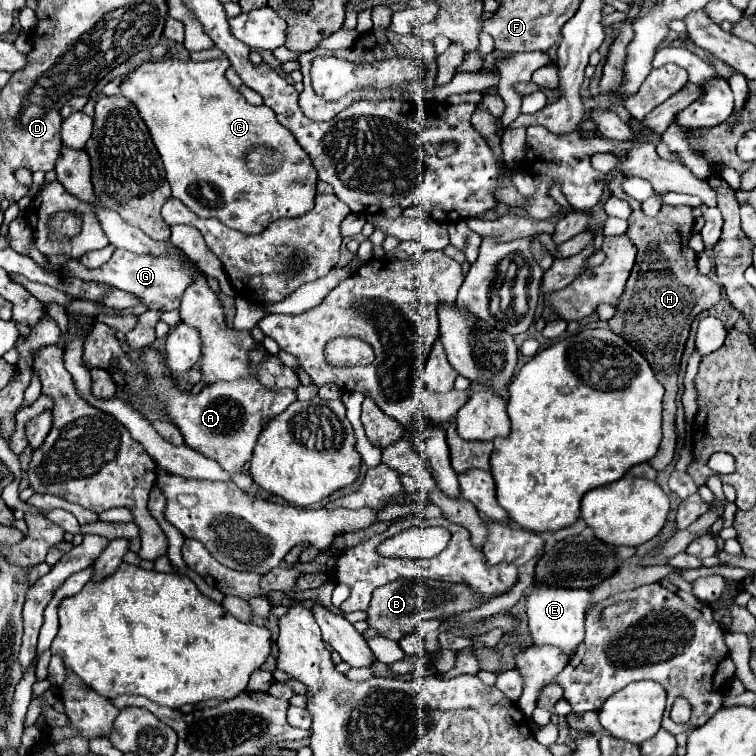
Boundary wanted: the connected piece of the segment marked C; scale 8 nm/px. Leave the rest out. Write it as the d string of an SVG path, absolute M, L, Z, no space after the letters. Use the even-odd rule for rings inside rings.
M225 56L205 62L191 60L155 60L145 62L133 70L123 82L123 96L137 104L141 118L145 120L153 142L165 164L167 180L171 184L173 196L181 200L191 212L199 218L217 218L225 226L239 230L243 234L259 234L269 224L281 218L297 218L309 212L315 206L315 186L317 170L311 164L311 158L297 144L295 136L277 122L269 106L249 104L239 90L235 90L227 78L225 70L229 60ZM255 146L267 146L281 152L283 162L273 174L253 174L247 168L247 152Z

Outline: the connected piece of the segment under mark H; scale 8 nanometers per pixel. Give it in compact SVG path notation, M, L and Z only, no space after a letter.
M615 174L613 180L609 182L609 190L613 196L627 200L633 208L633 214L629 218L629 230L627 236L631 236L633 244L637 246L637 260L635 266L631 270L631 276L625 284L625 292L621 294L619 302L617 302L617 312L615 316L609 320L609 328L619 334L621 338L625 338L629 344L633 344L645 358L649 358L649 364L653 368L653 372L657 372L657 380L665 386L665 398L663 398L663 442L661 448L657 452L657 456L653 456L653 460L649 460L649 464L661 472L665 470L667 464L671 464L673 454L675 454L675 398L677 398L677 372L679 372L679 362L683 356L683 348L689 336L689 328L691 322L695 320L697 314L701 314L703 310L709 310L711 306L715 306L719 302L719 294L721 294L721 286L717 282L713 282L709 276L703 276L697 272L697 254L689 248L689 238L693 234L693 224L695 218L691 214L691 206L667 206L661 208L661 212L655 218L649 218L643 214L641 204L633 198L629 198L623 188L623 174Z

